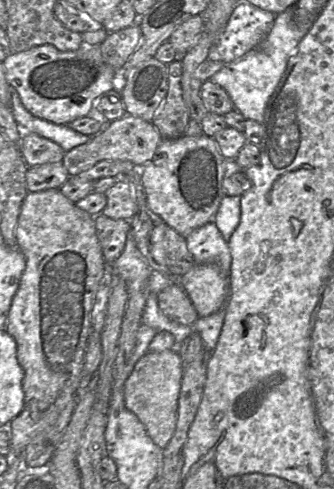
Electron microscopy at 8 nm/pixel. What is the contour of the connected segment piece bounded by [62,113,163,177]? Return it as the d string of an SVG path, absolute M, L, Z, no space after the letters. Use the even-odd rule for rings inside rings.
M125 114L122 118L109 122L104 129L87 143L65 152L62 160L70 177L76 176L93 167L96 163L107 161L129 161L140 168L153 160L155 150L163 137L152 122Z

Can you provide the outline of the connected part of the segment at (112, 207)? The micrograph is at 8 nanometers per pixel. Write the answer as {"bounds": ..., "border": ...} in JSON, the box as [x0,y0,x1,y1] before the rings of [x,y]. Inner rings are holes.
{"bounds":[102,178,137,220],"border":[[[119,178],[105,193],[107,204],[102,215],[117,220],[131,220],[137,211],[136,197],[128,179]]]}

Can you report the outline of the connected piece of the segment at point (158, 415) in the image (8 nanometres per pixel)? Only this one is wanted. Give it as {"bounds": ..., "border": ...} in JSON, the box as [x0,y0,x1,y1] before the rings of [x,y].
{"bounds":[125,349,183,449],"border":[[[169,349],[163,352],[148,352],[137,361],[125,381],[126,408],[139,418],[154,442],[162,449],[168,445],[176,428],[183,372],[178,351]]]}

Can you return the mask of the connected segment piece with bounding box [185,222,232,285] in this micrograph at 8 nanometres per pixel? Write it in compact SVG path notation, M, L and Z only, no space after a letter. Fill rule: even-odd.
M210 222L207 223L195 230L193 230L189 235L185 237L187 249L189 253L191 254L195 264L212 264L215 265L221 274L228 279L228 285L229 285L229 272L230 272L230 266L231 266L231 253L228 247L228 243L224 240L222 234L220 233L217 226Z

